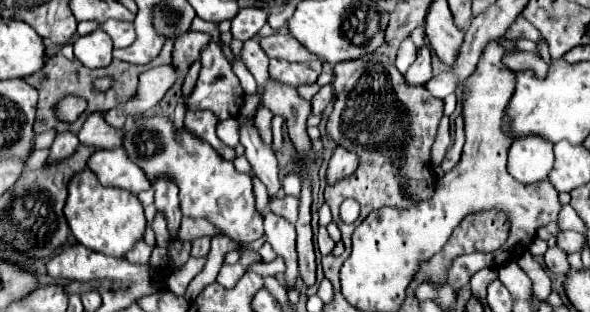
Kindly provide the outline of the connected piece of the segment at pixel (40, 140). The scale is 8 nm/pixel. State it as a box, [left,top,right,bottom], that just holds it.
[35,130,57,149]

